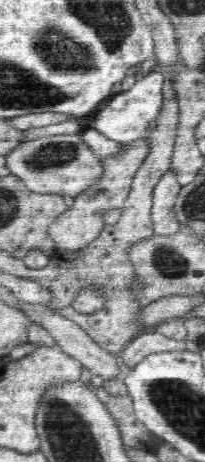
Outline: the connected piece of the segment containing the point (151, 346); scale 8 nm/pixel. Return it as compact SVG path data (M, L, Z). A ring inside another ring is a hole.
M151 329L135 336L119 352L119 355L122 358L122 362L131 369L149 354L171 351L180 348L182 345L182 342Z

